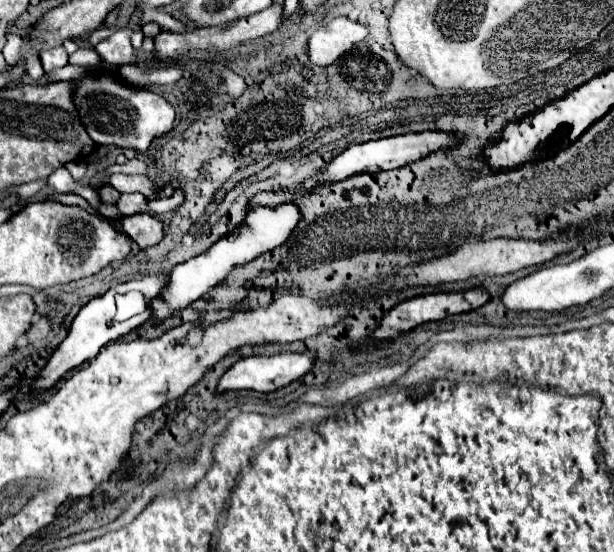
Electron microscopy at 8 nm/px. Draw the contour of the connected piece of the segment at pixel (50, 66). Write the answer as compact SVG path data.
M59 46L59 48L51 48L47 52L41 52L41 64L43 64L45 74L49 74L55 68L65 66L67 64L67 52L65 52L65 48Z

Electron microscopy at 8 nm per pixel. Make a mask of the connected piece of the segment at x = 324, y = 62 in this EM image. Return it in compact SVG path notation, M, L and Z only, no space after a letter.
M345 16L317 28L309 38L309 58L315 66L329 66L367 36L367 28Z

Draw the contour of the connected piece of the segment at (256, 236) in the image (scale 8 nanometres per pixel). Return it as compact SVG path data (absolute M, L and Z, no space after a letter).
M281 204L281 208L253 208L253 212L247 212L243 224L237 226L231 234L223 236L207 252L171 270L169 288L165 288L165 296L161 296L161 300L153 300L151 322L161 324L161 320L167 320L167 316L171 316L173 312L181 312L181 308L187 308L189 304L193 304L193 300L199 300L213 286L221 284L227 278L227 272L231 272L235 266L243 266L255 260L257 256L285 244L289 240L289 234L297 228L299 220L301 220L301 210L297 204Z

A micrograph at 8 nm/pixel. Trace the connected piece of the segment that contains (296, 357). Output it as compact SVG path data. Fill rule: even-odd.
M305 352L305 354L275 354L275 356L251 356L251 358L243 358L239 360L235 366L231 366L219 380L217 384L217 392L231 392L231 390L255 390L255 392L275 392L277 388L283 388L287 384L291 384L293 380L301 378L305 372L311 370L315 362L315 354L313 352Z

